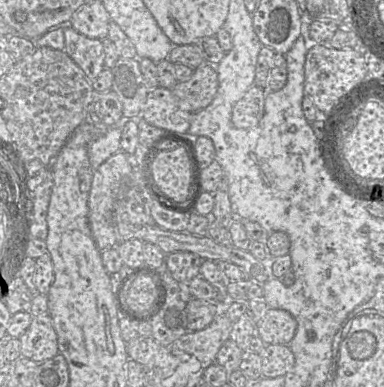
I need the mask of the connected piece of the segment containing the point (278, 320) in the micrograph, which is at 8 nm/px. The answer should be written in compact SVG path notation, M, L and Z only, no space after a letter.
M269 308L256 323L256 329L266 345L289 345L296 333L297 322L288 311Z

